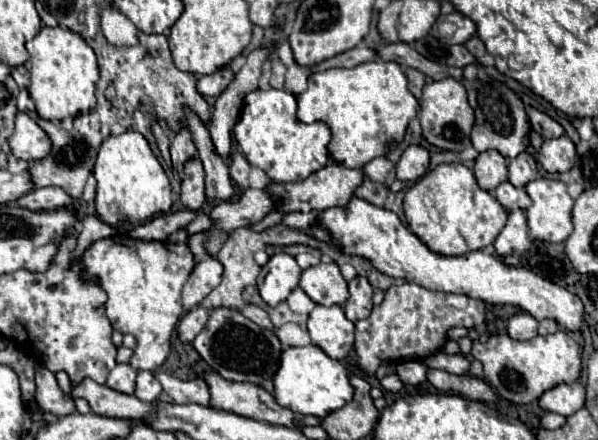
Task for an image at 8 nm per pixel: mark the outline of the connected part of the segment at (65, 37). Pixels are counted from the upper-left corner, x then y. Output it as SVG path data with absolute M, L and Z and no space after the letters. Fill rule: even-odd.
M59 26L41 28L39 34L27 42L27 52L31 62L29 96L43 120L63 120L67 116L93 112L95 84L99 80L97 58L91 46L79 34Z

